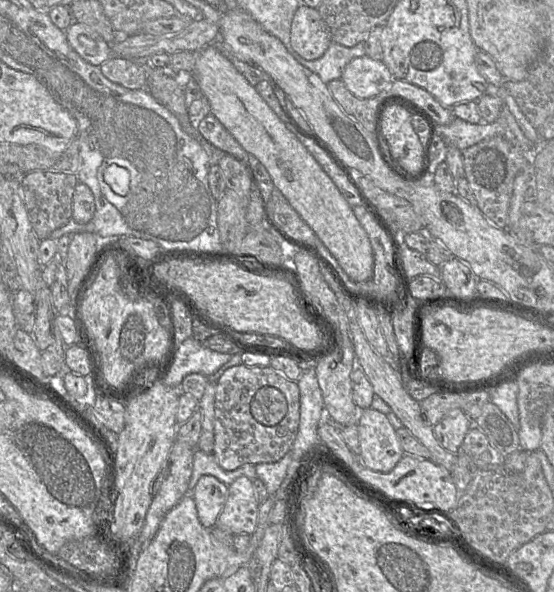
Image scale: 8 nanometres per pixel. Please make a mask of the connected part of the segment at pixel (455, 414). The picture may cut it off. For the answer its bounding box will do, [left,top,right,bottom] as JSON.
[433,410,472,453]

